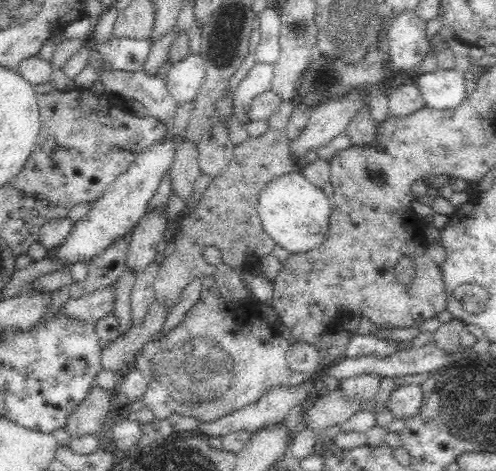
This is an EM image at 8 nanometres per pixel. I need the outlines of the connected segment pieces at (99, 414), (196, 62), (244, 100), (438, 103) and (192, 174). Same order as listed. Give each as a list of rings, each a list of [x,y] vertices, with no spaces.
[[[93,385],[86,398],[68,417],[65,426],[67,434],[74,438],[96,435],[110,415],[110,408],[113,406],[111,395],[111,391]]]
[[[190,53],[172,65],[166,77],[167,88],[180,106],[195,100],[206,77],[206,63],[200,53]]]
[[[255,62],[249,70],[233,94],[233,113],[244,128],[251,122],[252,102],[258,95],[271,90],[273,80],[273,65],[267,62]]]
[[[438,68],[436,72],[418,75],[418,89],[426,107],[452,110],[467,99],[465,79],[457,70]]]
[[[184,138],[176,146],[173,162],[168,170],[172,181],[172,194],[180,196],[185,204],[193,195],[194,181],[201,174],[197,162],[198,156],[197,146]]]

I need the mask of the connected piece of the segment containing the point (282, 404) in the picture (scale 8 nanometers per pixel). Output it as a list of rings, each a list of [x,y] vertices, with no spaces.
[[[311,378],[306,380],[302,386],[298,386],[298,388],[292,388],[291,386],[290,388],[286,388],[285,386],[274,386],[274,388],[270,388],[266,394],[262,394],[260,400],[256,400],[256,402],[252,402],[252,404],[246,404],[244,408],[221,416],[216,420],[200,423],[197,426],[197,429],[191,433],[203,435],[206,438],[209,438],[210,436],[223,437],[226,436],[226,434],[230,434],[230,432],[236,432],[238,430],[255,433],[263,428],[277,425],[287,417],[290,408],[299,404],[300,400],[306,398],[306,396],[312,392],[314,386],[322,390],[321,383],[318,380],[313,380]]]

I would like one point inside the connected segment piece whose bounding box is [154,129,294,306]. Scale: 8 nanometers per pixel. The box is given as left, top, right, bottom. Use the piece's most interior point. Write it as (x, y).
(226, 216)

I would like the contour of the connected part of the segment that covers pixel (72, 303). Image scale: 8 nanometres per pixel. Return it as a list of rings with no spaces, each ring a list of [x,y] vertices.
[[[102,287],[79,298],[70,298],[60,312],[80,319],[98,321],[114,311],[114,287]]]

